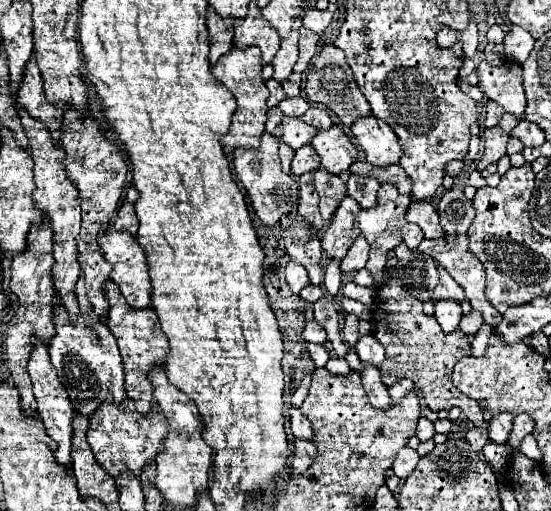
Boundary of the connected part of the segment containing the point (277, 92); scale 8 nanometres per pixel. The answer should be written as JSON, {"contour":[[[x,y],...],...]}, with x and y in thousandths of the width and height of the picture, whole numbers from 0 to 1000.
{"contour":[[[486,155],[486,159],[483,159],[483,170],[486,170],[486,178],[490,178],[486,209],[501,209],[512,194],[519,194],[515,174],[512,174],[512,166],[508,166],[501,155]]]}

